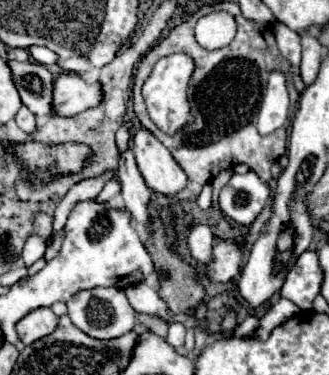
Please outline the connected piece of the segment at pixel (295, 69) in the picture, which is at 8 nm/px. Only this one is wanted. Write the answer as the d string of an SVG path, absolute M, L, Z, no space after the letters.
M276 22L274 24L274 36L276 36L276 42L278 42L278 48L282 52L282 56L290 62L290 74L292 74L292 84L298 92L302 92L306 88L304 82L300 82L300 58L302 58L302 48L300 48L300 36L298 32L290 30L286 24L282 22Z

